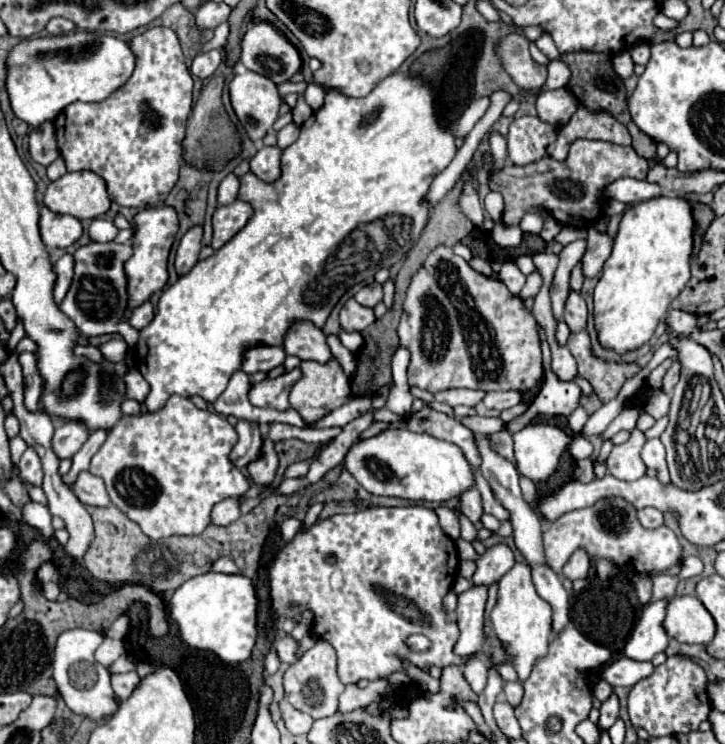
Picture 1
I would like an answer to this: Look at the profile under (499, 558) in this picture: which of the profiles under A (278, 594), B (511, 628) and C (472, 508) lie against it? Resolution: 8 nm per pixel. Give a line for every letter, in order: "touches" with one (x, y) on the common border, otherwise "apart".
A: touches (456, 549)
B: touches (506, 572)
C: apart

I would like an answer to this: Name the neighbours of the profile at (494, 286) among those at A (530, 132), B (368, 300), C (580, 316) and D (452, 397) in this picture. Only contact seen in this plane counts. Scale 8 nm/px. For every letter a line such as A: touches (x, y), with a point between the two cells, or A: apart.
A: apart
B: apart
C: apart
D: touches (461, 388)

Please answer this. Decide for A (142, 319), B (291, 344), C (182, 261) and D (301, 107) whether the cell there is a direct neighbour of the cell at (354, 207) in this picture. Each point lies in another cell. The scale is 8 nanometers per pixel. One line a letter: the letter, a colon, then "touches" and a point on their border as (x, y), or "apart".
A: touches (150, 321)
B: touches (295, 320)
C: touches (189, 270)
D: touches (306, 119)

